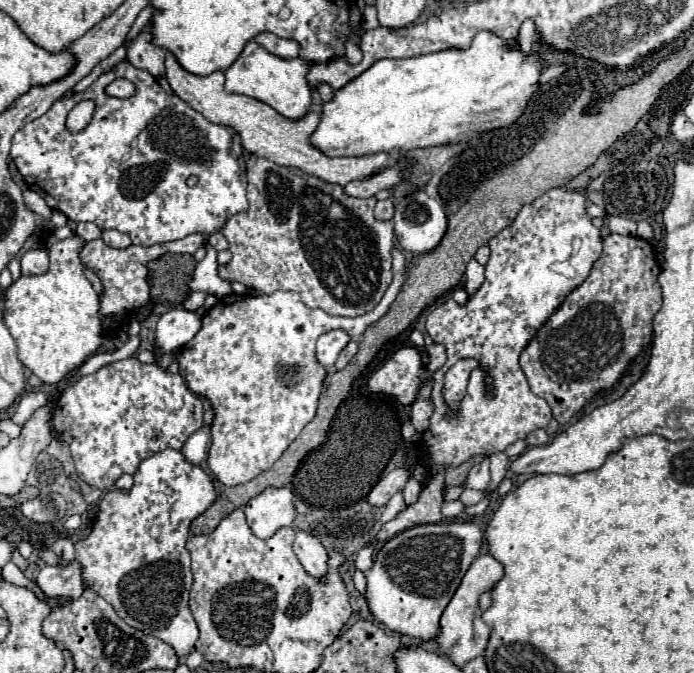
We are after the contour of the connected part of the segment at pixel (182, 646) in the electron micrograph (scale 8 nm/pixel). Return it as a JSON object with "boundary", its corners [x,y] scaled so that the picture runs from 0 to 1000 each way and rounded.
{"boundary":[[[239,666],[202,689],[193,704],[190,728],[164,725],[150,734],[130,796],[110,808],[110,832],[118,838],[118,859],[124,871],[159,895],[182,927],[242,954],[256,975],[268,975],[285,951],[285,930],[271,897],[277,850],[268,802],[274,796],[277,773],[294,764],[308,746],[311,728],[305,710],[288,692],[274,689],[259,669]]]}

